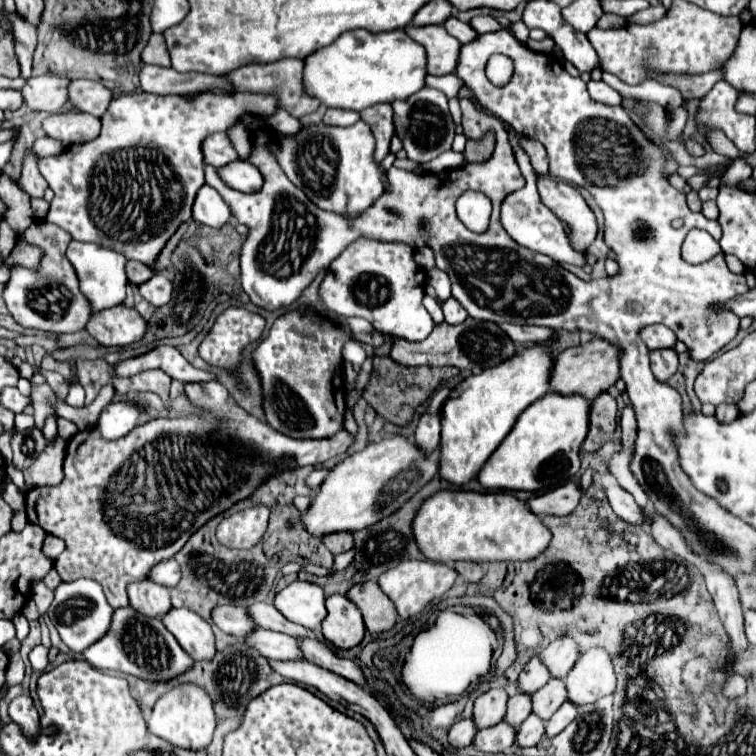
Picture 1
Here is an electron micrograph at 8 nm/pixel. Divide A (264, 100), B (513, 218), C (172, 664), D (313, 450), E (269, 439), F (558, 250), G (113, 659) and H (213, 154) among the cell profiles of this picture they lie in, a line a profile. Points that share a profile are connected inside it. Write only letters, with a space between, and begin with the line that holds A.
A
B F
C G
D E
H

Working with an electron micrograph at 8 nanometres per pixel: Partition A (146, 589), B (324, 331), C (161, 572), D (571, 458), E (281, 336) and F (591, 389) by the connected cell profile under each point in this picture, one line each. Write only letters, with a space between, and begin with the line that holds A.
A
B E
C
D
F

